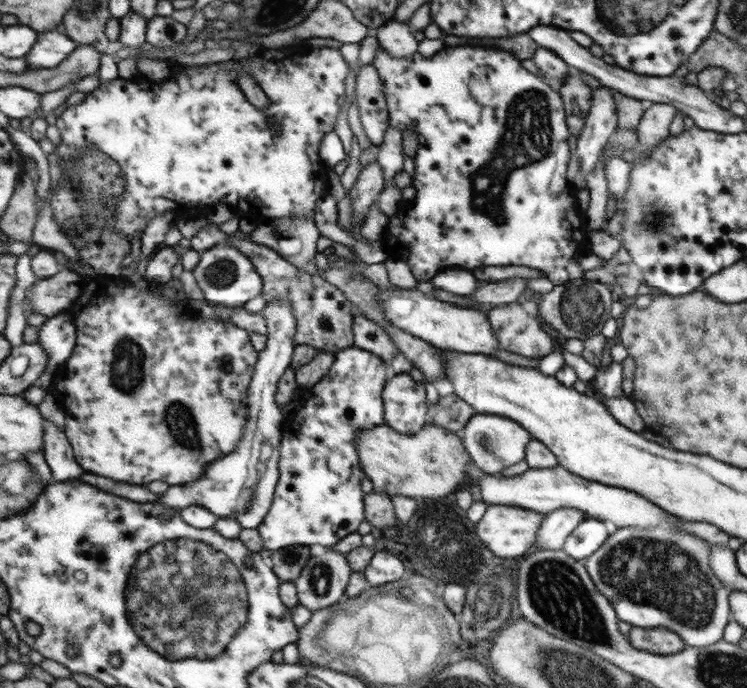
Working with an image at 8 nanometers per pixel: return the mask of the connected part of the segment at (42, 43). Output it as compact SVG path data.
M62 28L40 32L39 41L26 59L32 69L52 69L66 62L79 46L80 43Z

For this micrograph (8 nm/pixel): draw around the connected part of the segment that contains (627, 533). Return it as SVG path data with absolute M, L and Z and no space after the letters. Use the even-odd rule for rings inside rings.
M671 527L613 528L606 542L588 556L585 569L598 592L612 604L619 620L633 627L645 629L670 629L679 634L690 647L710 646L722 640L724 628L730 620L728 588L720 582L710 565L711 550L708 542L692 533L681 534Z

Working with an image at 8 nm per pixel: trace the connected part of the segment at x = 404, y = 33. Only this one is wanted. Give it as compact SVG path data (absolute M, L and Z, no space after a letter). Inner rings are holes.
M393 17L375 32L379 46L394 58L404 58L418 50L419 42L407 22L402 23Z

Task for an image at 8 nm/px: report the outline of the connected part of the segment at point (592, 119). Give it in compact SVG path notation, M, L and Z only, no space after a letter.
M608 87L593 89L591 109L576 141L576 158L581 170L589 173L617 129L617 109Z

